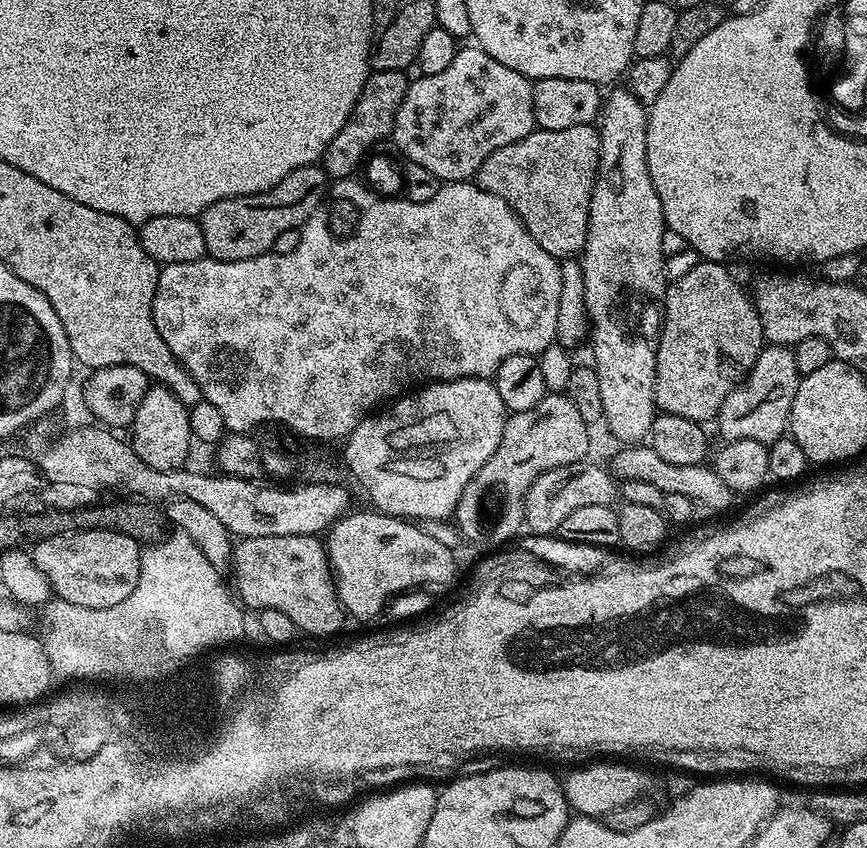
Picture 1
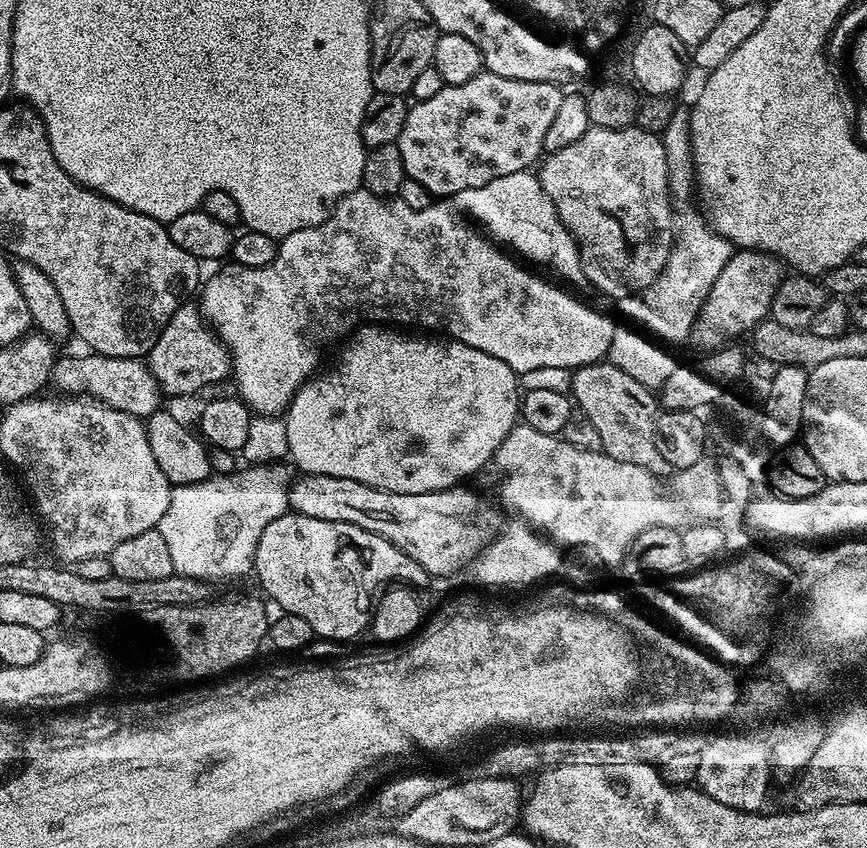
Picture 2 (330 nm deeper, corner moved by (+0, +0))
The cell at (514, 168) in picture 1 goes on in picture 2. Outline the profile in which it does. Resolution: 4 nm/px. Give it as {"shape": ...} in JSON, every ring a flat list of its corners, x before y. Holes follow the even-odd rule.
{"shape":[[589,126,586,134,582,134,582,138,578,138,578,142,573,142,571,146,566,146,563,150,547,153,539,161,538,175,542,182,542,190,546,190,546,195,550,197,550,202,554,202,554,210,558,210,558,218,562,218,568,233,576,239,576,245,580,251,580,265,584,271,585,281,595,291,597,288,602,295,613,296,613,301,619,302,625,300,627,296,646,290,656,281,658,274,662,274,662,270,670,258,670,250,672,249,672,241,674,239,674,225,672,222,672,199,668,193,666,150,664,149,663,139,657,133,647,132,635,126,619,128,618,130]]}

